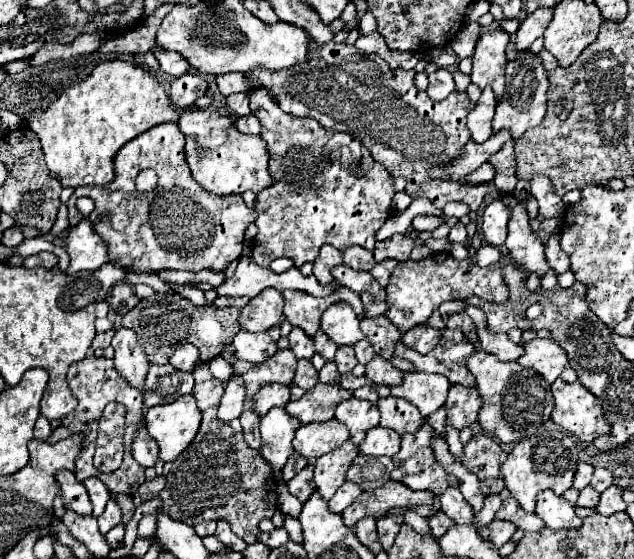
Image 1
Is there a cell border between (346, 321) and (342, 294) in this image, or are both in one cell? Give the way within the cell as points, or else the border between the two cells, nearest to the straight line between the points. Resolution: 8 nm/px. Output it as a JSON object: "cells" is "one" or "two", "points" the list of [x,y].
{"cells":"two","points":[[321,329],[322,314],[328,309],[328,306],[339,301],[347,302],[350,306],[353,306],[354,312],[359,316],[359,319]]}

